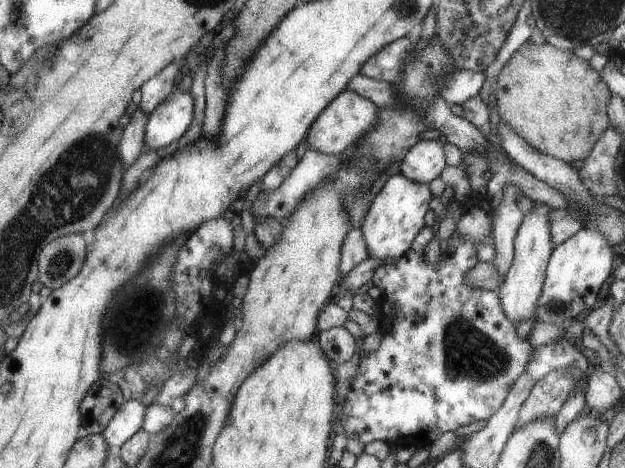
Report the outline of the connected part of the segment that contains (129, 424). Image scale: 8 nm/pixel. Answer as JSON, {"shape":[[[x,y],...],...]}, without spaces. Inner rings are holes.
{"shape":[[[125,400],[100,434],[111,451],[120,448],[142,425],[145,406],[140,400]]]}

